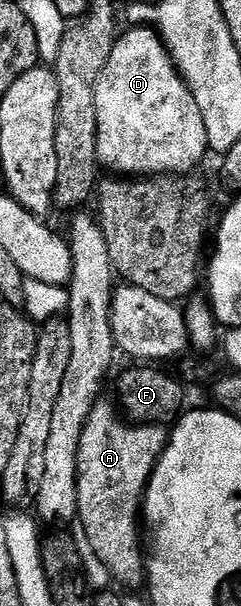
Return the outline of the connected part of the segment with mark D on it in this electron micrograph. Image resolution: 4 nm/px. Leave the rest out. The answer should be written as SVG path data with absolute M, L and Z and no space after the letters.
M135 27L130 30L131 37L120 36L116 40L115 45L111 48L105 67L101 71L101 75L95 81L95 103L93 106L93 137L95 133L95 157L107 169L112 169L112 174L126 175L131 179L146 179L149 177L161 177L164 175L187 175L199 165L199 160L206 153L209 153L207 144L207 132L205 131L205 123L203 116L199 113L197 103L193 99L190 92L187 90L187 85L184 84L183 78L179 76L175 67L171 64L167 50L163 48L163 42L150 28Z

